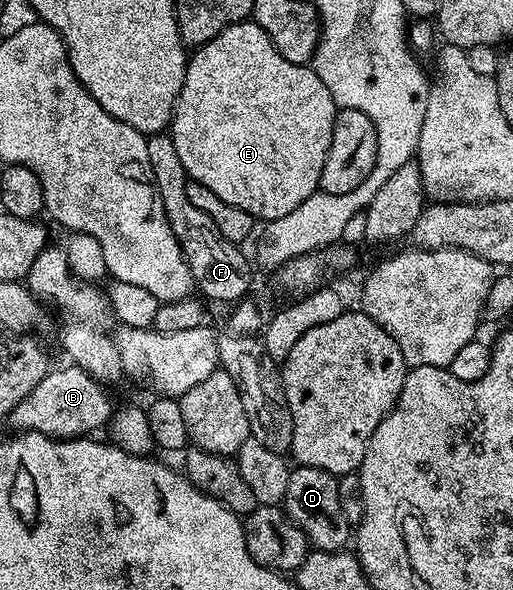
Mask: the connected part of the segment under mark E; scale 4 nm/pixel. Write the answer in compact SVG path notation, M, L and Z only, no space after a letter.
M246 20L227 27L223 32L219 32L219 36L196 47L188 55L185 63L183 88L179 92L177 103L173 109L171 133L175 152L179 152L179 160L183 160L185 173L192 181L203 184L203 188L211 188L211 192L215 192L215 196L219 196L219 200L227 200L227 204L235 204L235 208L243 208L243 212L247 212L255 220L270 222L279 216L287 216L287 212L299 208L299 204L303 204L303 200L307 200L307 196L318 193L323 164L329 159L331 132L337 119L338 109L338 106L333 102L331 92L327 92L327 84L323 84L323 80L319 80L312 65L287 60L275 48L275 44L269 39L267 32L263 32L263 28L259 28L252 20Z

